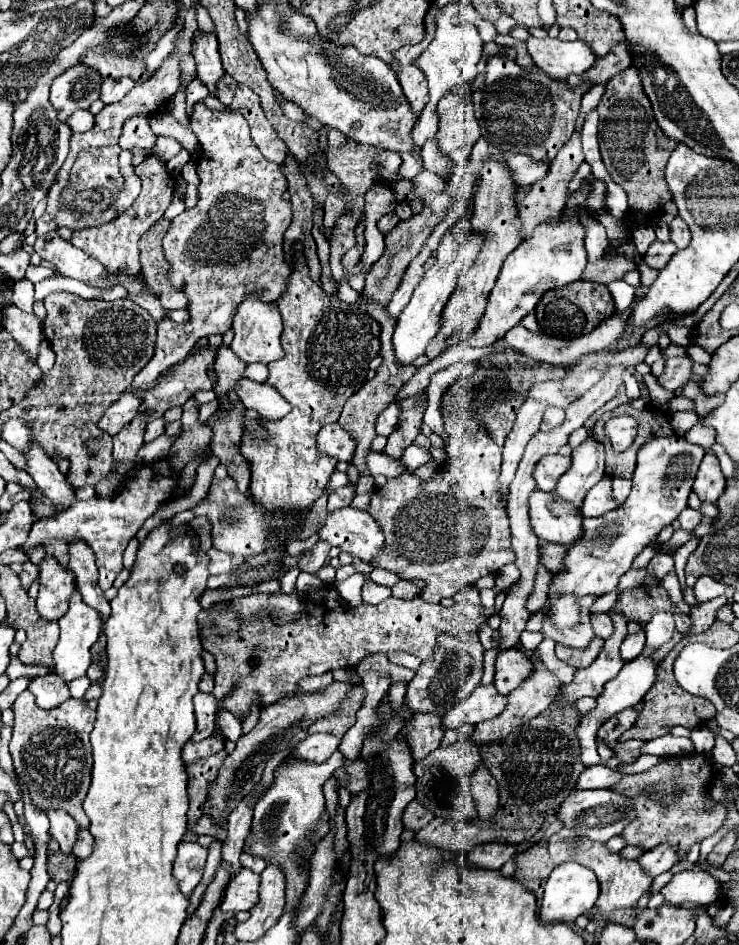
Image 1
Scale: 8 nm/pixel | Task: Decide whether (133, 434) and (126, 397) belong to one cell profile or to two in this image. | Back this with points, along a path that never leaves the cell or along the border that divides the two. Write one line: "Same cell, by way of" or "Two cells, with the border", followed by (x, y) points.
Two cells, with the border (112, 437), (118, 434), (126, 423), (133, 420), (137, 415), (139, 406), (143, 404)

